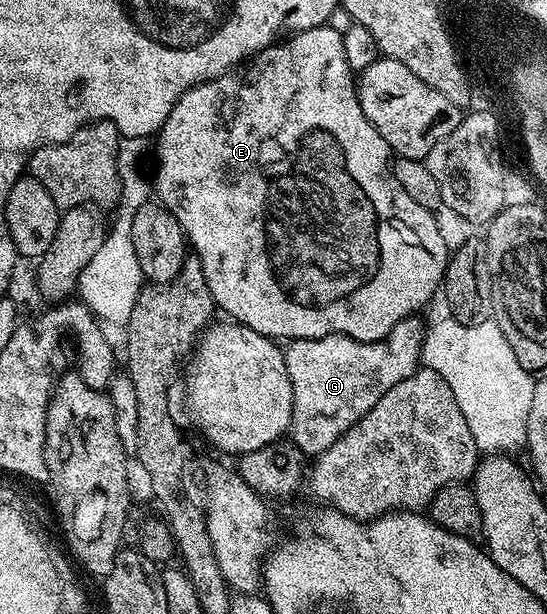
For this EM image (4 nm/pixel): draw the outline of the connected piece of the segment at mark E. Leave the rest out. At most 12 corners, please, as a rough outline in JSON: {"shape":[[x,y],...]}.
{"shape":[[325,23],[181,94],[153,192],[216,309],[386,340],[437,296]]}

